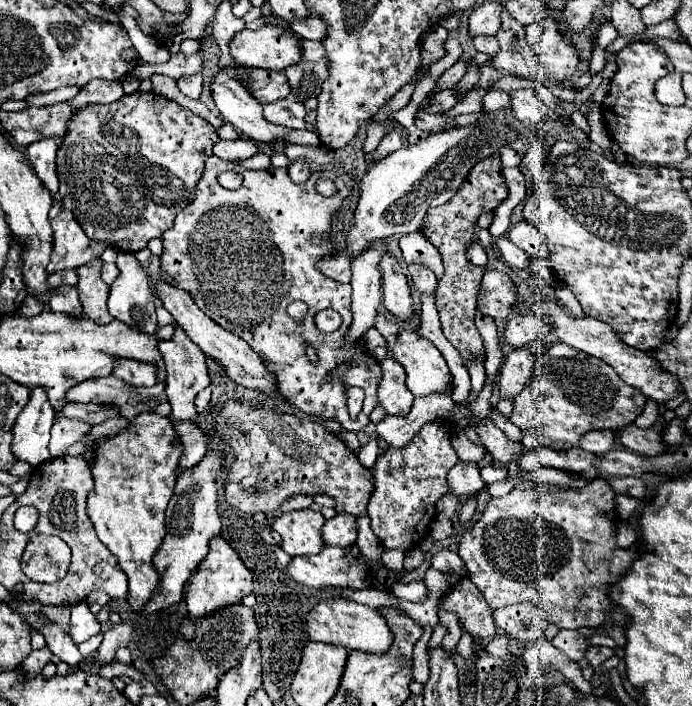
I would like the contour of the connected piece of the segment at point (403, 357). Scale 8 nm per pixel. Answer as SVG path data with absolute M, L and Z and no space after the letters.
M377 320L375 328L387 340L389 354L405 368L407 388L411 390L413 396L427 396L431 392L443 392L447 388L447 384L451 382L451 374L449 374L445 358L441 356L441 352L437 350L437 346L431 340L427 340L427 338L415 334L415 332L407 332L407 330L399 328L399 326L395 326L387 320Z

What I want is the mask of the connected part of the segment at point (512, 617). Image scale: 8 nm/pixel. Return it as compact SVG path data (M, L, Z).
M513 604L495 610L495 624L515 640L537 640L543 638L547 628L547 614L531 604Z

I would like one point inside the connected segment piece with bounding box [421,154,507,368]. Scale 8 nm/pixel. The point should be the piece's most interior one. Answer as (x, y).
(449, 228)

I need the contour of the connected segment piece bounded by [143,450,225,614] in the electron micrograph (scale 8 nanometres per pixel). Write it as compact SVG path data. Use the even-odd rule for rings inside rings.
M209 450L197 466L183 470L181 476L177 478L175 494L167 506L167 518L165 518L167 536L153 558L153 564L161 576L161 588L151 596L149 604L143 610L145 614L155 614L159 610L165 610L183 598L185 582L199 566L199 562L207 556L209 540L219 534L221 520L217 514L217 496L219 496L217 476L219 472L225 470L223 462L225 462L223 452Z

